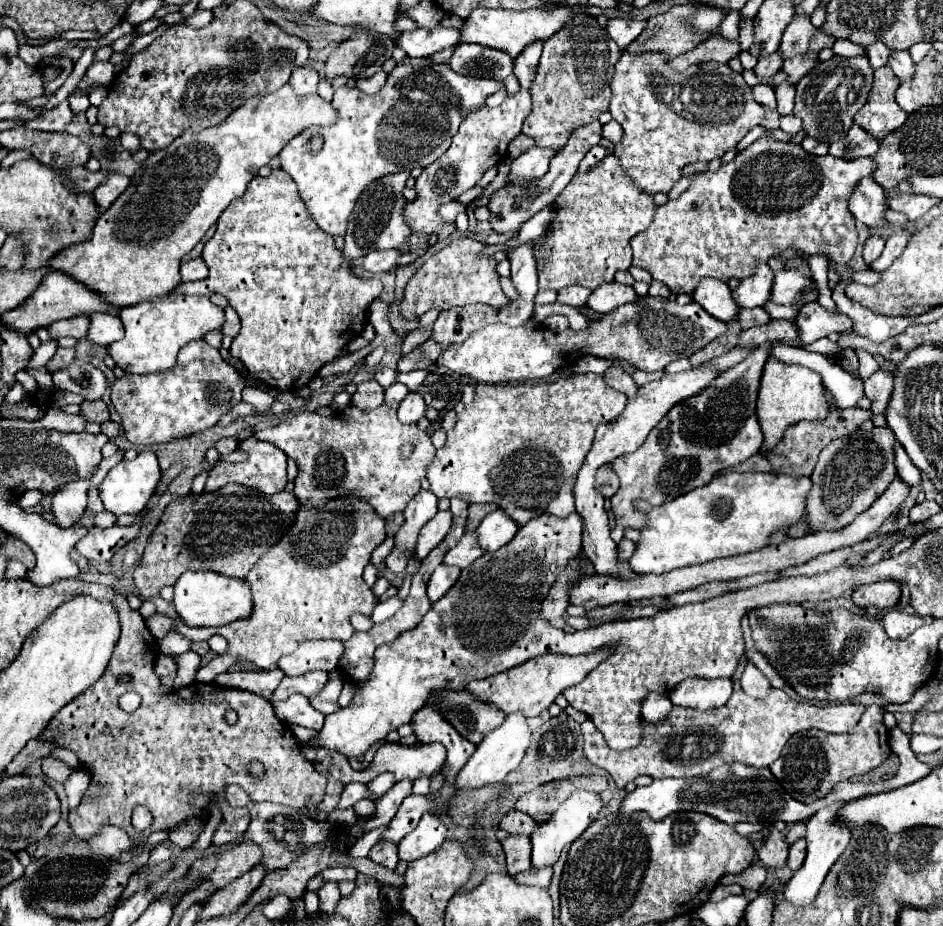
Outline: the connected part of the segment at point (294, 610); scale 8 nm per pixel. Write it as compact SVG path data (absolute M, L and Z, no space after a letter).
M338 497L332 501L326 501L324 505L316 509L308 509L306 505L298 505L296 521L290 527L290 531L276 543L272 549L268 549L260 561L252 567L252 571L246 575L246 583L252 591L252 615L248 619L232 621L224 627L182 627L176 619L176 631L186 635L192 641L204 641L212 635L222 635L228 639L230 649L224 655L214 657L208 665L200 667L196 673L196 681L200 683L212 683L216 675L226 673L228 667L236 663L236 659L244 657L250 659L260 669L270 669L274 661L278 661L284 655L290 655L302 641L308 639L340 639L346 641L352 637L354 629L350 625L352 613L370 615L376 597L370 591L370 587L364 583L362 587L362 571L370 563L372 551L386 539L386 519L380 517L372 505L368 505L360 497Z

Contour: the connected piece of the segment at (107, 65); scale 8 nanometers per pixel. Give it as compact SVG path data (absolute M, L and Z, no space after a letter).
M92 61L84 77L88 83L110 83L114 77L114 65L110 61Z

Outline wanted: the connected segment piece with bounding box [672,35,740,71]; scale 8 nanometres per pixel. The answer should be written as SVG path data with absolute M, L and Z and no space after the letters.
M712 35L710 39L706 39L704 43L700 43L696 49L692 49L688 53L682 53L680 57L674 57L672 59L672 67L678 69L678 71L682 71L688 65L704 63L704 61L726 63L732 57L736 57L738 53L740 53L740 43L738 41L724 39L722 35Z

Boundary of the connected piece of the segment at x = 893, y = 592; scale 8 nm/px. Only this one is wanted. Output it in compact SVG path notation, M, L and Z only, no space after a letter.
M878 581L872 585L864 585L854 591L852 601L862 609L874 605L880 611L886 611L900 601L900 587L894 581Z

